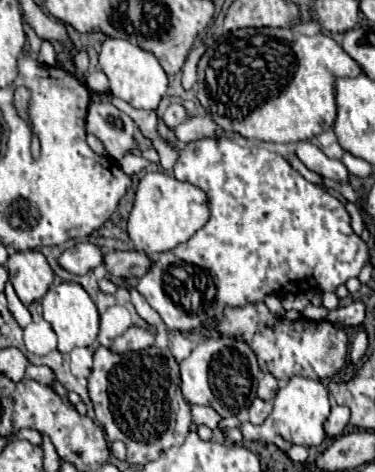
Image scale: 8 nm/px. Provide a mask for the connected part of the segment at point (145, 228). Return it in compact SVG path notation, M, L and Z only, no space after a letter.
M166 166L162 172L146 172L140 178L136 186L134 206L128 218L128 236L140 252L166 252L186 242L192 234L196 234L208 218L210 210L206 194L188 182L176 180Z

